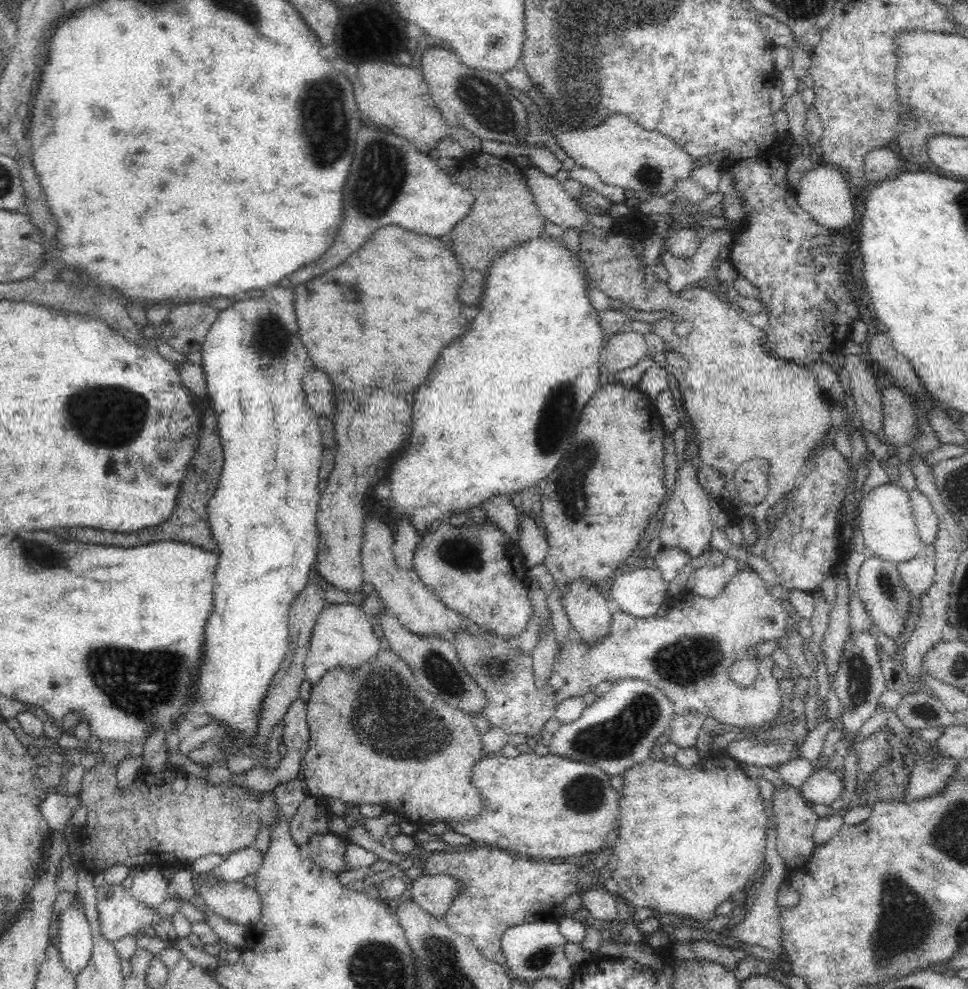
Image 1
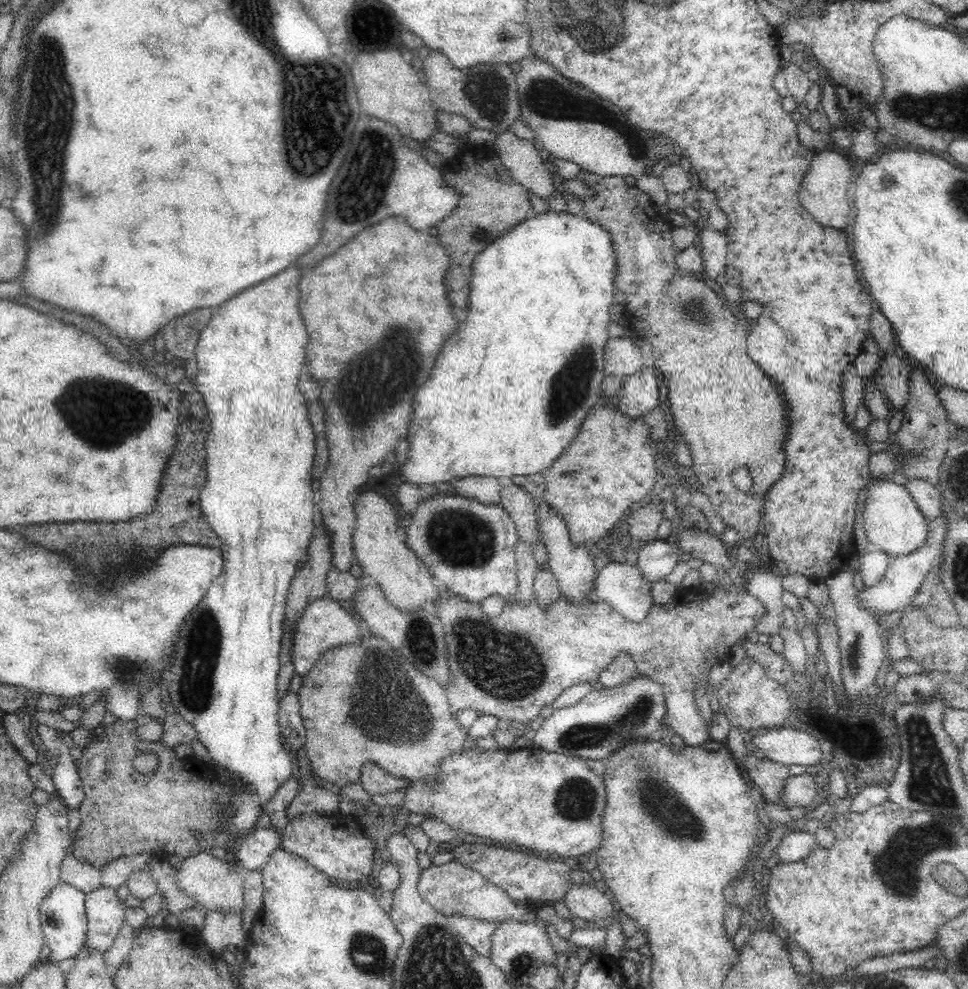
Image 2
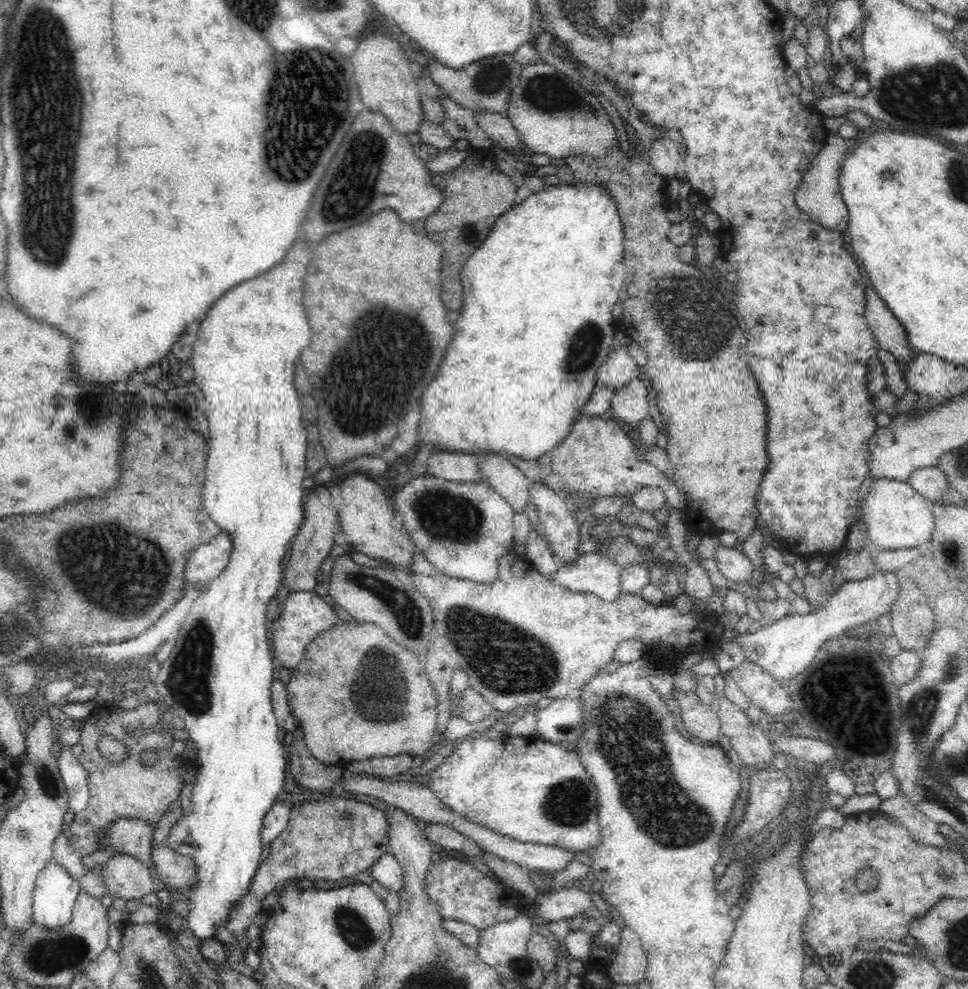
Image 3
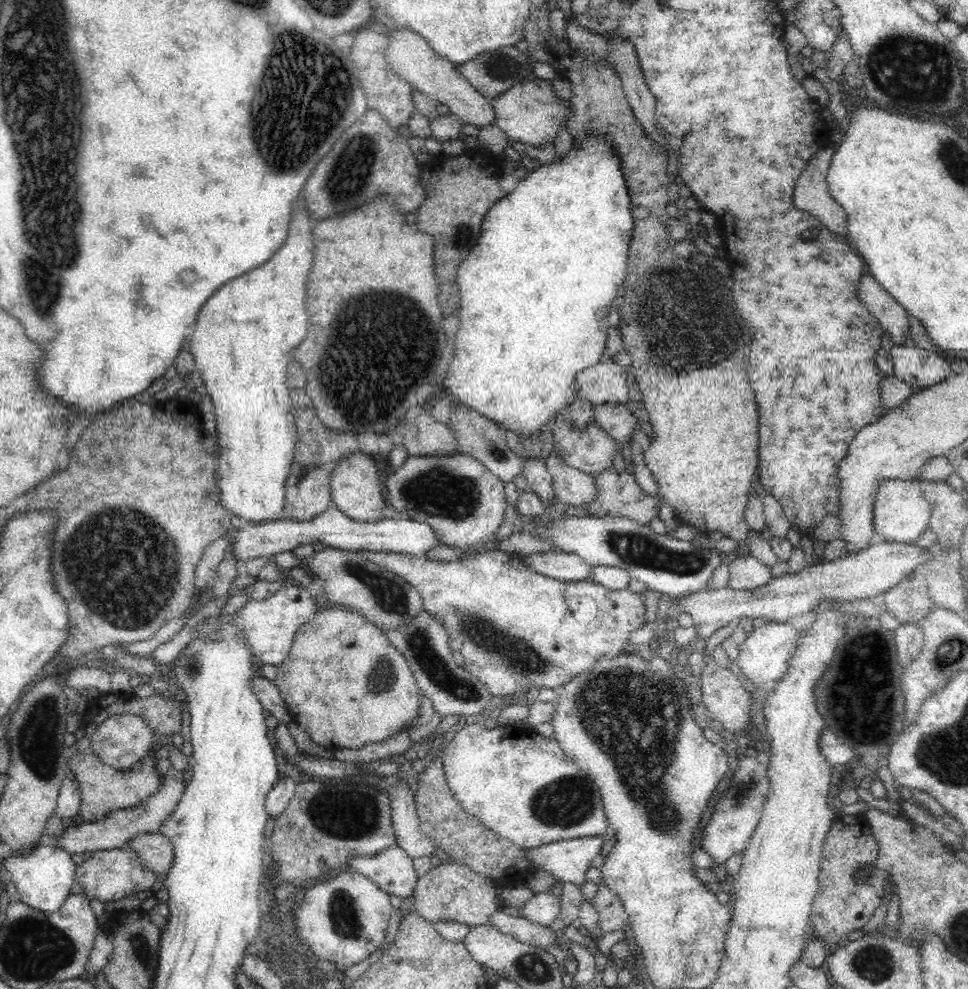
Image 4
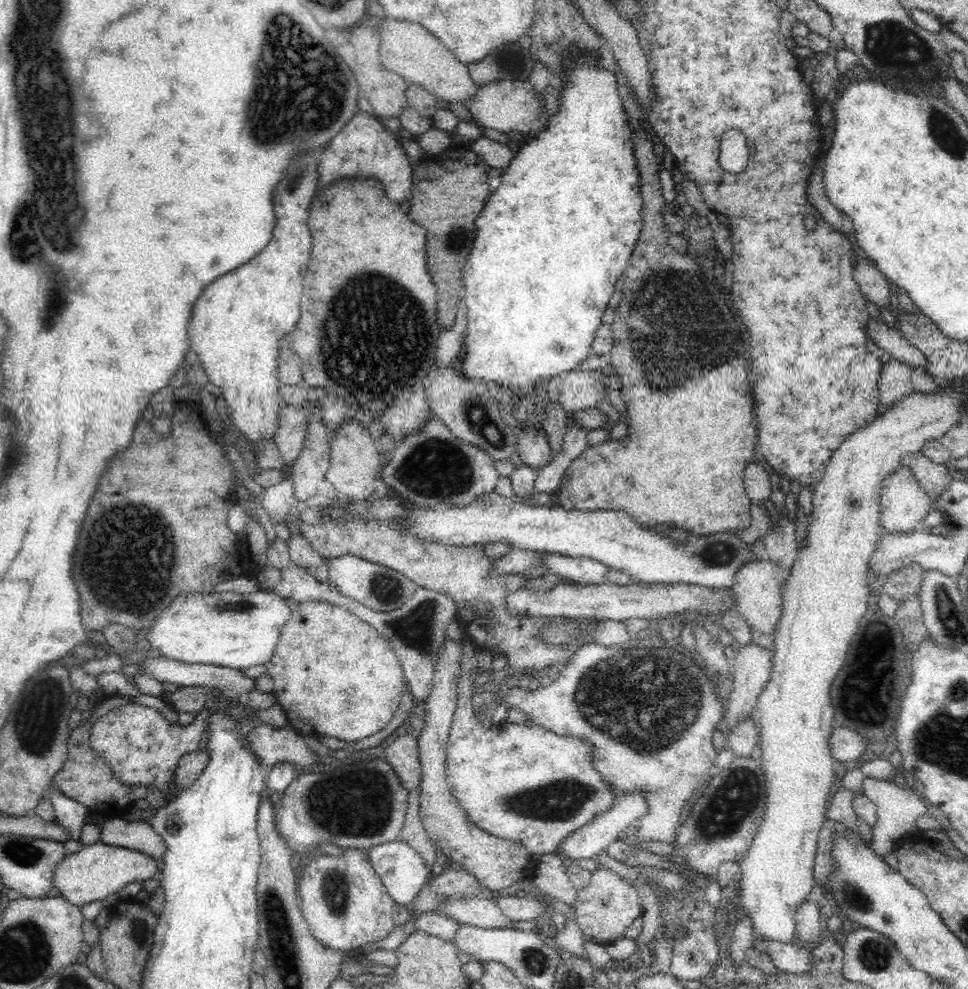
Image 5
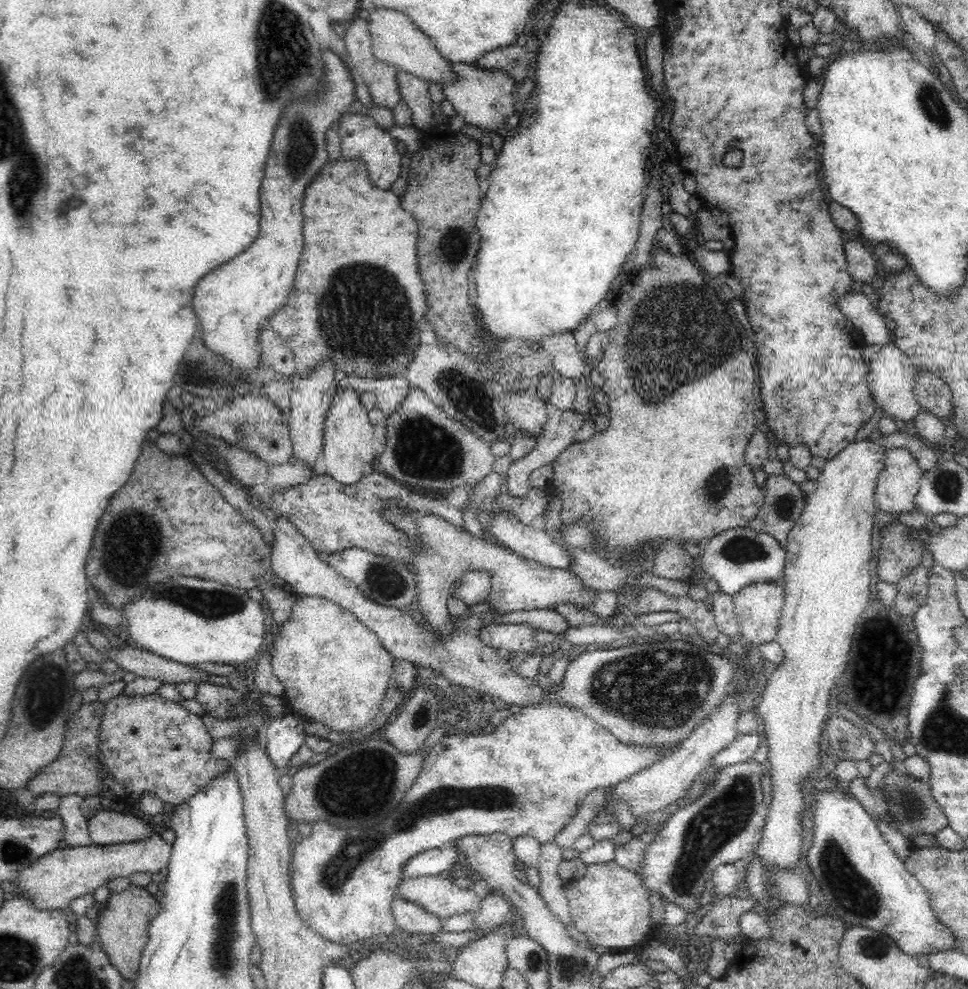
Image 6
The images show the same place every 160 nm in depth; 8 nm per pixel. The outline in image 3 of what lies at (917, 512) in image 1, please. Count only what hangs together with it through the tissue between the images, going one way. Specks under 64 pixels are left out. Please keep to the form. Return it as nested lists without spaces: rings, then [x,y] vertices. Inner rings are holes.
[[[937,466],[914,470],[909,474],[907,483],[915,492],[921,494],[930,506],[938,504],[949,488],[946,475]]]

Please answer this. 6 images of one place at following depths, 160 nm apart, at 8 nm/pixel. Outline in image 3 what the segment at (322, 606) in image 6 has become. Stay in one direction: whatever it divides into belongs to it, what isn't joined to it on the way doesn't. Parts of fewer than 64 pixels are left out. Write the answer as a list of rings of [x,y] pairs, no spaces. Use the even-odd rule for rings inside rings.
[[[340,620],[340,624],[336,628],[320,634],[316,640],[312,640],[312,644],[306,647],[304,658],[300,664],[291,670],[291,680],[286,688],[293,715],[299,720],[299,726],[304,731],[307,749],[316,760],[326,766],[338,766],[340,763],[344,765],[372,757],[397,757],[398,755],[410,755],[410,757],[420,761],[420,758],[426,756],[435,743],[444,743],[433,741],[433,736],[437,731],[438,697],[425,669],[425,656],[412,653],[393,642],[376,624],[359,623],[356,626],[352,622]]]

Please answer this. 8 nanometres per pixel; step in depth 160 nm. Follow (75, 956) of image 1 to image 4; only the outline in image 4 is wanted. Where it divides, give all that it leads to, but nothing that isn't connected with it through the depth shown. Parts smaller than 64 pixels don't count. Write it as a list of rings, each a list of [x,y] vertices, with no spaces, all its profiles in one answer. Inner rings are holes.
[[[40,845],[31,853],[4,858],[4,866],[16,885],[20,900],[32,909],[38,909],[42,913],[56,912],[73,894],[71,890],[77,867],[70,859],[70,853],[61,847]]]

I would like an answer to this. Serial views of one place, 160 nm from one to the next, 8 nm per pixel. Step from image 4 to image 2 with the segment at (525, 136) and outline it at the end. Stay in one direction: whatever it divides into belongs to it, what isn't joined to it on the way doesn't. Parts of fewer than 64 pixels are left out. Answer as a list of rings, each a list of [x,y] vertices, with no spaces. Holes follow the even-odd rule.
[[[529,56],[520,61],[521,71],[517,76],[519,99],[521,106],[520,118],[536,133],[536,148],[545,148],[550,152],[551,158],[559,158],[576,163],[584,171],[603,177],[634,178],[637,180],[644,175],[658,173],[658,170],[678,156],[676,146],[670,142],[658,141],[650,131],[632,124],[628,117],[609,100],[597,97],[586,88],[567,80],[548,63],[538,61],[536,57]]]

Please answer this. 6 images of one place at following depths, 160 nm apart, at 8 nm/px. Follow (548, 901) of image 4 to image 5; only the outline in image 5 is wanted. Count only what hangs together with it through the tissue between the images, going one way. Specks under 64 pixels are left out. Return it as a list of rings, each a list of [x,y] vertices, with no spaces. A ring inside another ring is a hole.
[[[516,894],[503,897],[497,896],[494,900],[504,913],[504,916],[517,920],[537,920],[548,912],[548,905],[537,898],[518,897]]]

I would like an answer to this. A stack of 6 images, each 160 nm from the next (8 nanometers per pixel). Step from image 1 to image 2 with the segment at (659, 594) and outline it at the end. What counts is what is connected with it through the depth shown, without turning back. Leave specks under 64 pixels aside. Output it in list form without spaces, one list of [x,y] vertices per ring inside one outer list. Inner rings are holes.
[[[600,561],[593,595],[596,600],[614,607],[624,618],[642,622],[654,606],[652,582],[643,576],[637,567]]]

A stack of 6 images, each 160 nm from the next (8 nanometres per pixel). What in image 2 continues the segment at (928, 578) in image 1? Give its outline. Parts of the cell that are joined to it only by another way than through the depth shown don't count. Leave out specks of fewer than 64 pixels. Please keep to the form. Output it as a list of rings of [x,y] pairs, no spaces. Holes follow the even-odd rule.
[[[939,515],[932,524],[928,525],[926,542],[920,548],[908,556],[891,556],[888,571],[881,583],[875,584],[873,587],[865,586],[864,590],[857,594],[860,606],[871,614],[879,612],[882,615],[890,614],[894,610],[903,610],[907,607],[911,602],[911,598],[924,584],[926,576],[930,574],[929,571],[932,570],[935,559],[941,556],[946,526],[947,518]]]

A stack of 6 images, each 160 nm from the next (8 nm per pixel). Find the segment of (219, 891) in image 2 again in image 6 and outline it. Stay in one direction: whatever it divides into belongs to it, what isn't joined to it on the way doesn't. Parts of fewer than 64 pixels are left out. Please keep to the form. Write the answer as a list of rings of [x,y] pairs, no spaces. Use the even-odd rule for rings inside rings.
[[[108,810],[98,811],[87,823],[92,844],[100,846],[145,841],[156,833],[132,814]]]

